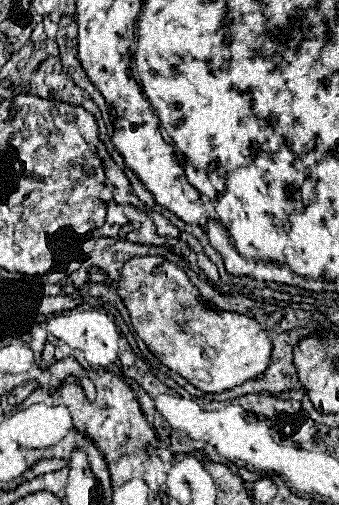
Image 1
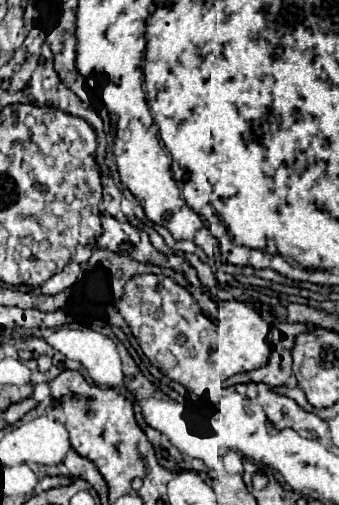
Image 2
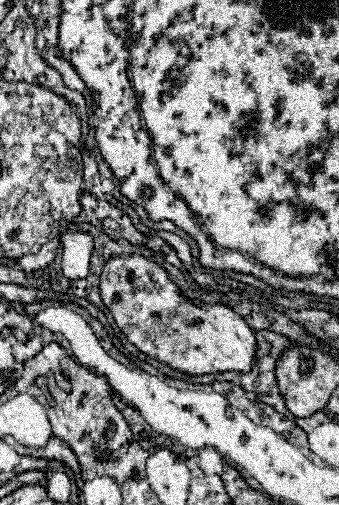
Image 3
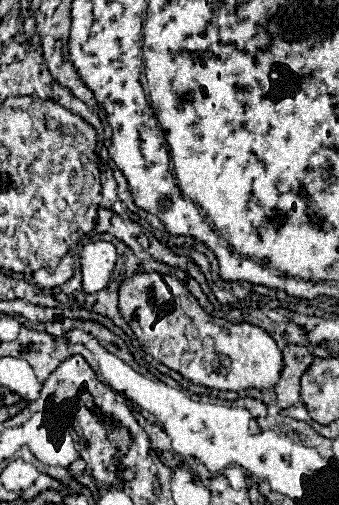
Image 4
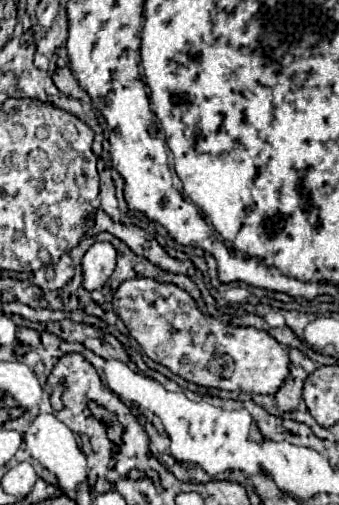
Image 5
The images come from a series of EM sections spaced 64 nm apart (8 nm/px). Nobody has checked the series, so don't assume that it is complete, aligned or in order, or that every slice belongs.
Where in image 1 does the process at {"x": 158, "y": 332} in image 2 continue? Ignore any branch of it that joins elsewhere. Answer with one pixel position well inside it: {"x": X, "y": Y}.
{"x": 217, "y": 351}

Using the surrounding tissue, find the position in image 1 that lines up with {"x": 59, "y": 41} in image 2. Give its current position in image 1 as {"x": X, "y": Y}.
{"x": 60, "y": 34}

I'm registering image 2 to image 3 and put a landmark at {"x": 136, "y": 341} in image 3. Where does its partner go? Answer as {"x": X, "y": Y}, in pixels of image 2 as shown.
{"x": 158, "y": 364}

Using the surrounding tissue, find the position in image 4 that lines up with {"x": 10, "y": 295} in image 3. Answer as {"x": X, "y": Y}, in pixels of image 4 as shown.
{"x": 28, "y": 311}

